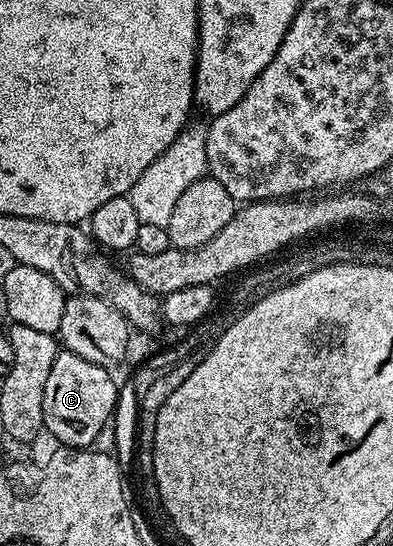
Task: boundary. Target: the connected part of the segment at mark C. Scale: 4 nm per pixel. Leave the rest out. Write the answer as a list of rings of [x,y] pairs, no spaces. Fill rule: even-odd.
[[[57,353],[42,400],[44,430],[60,441],[57,443],[68,448],[91,447],[102,428],[113,421],[118,382],[108,374],[111,373],[107,366],[90,364],[90,360],[82,360],[77,354]]]

